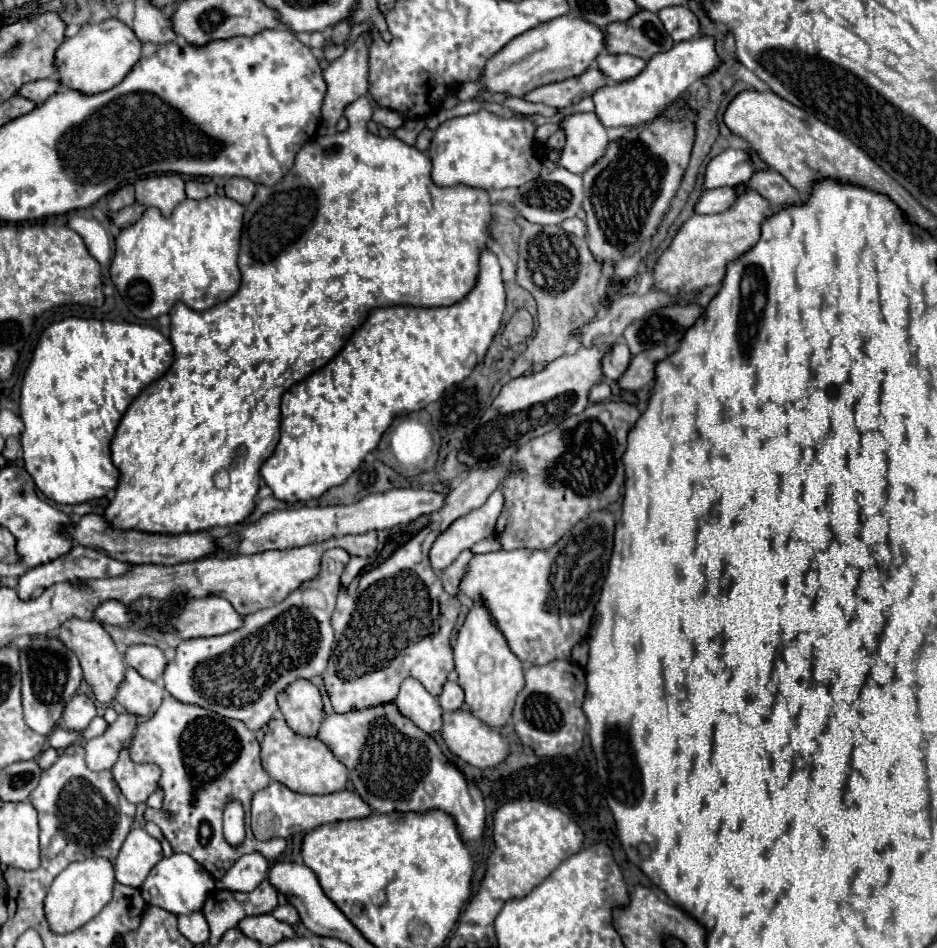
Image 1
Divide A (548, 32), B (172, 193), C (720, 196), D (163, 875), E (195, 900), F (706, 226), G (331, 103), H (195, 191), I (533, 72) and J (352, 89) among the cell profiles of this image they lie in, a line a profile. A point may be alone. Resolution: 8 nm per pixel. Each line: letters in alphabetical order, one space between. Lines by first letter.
A I
B
C
D E
F
G J
H

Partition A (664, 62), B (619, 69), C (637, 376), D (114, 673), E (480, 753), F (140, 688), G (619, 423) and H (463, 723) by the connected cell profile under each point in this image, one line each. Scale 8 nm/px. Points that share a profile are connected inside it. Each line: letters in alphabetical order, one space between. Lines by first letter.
A
B
C
D
E H
F
G

